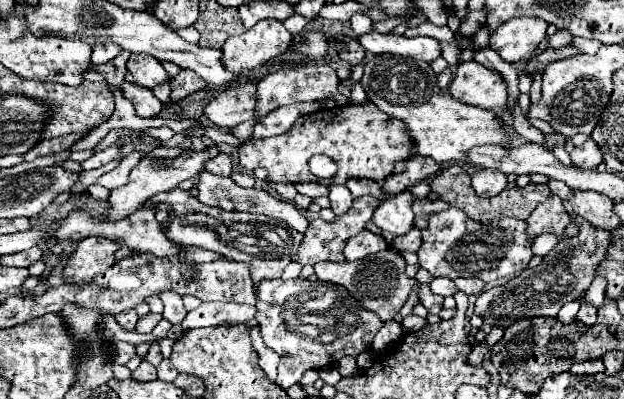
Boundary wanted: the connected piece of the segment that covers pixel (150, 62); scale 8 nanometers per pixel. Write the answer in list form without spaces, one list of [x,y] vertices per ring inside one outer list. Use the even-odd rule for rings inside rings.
[[[131,55],[127,61],[127,71],[135,77],[137,85],[147,89],[169,83],[169,73],[155,57],[149,55]]]

